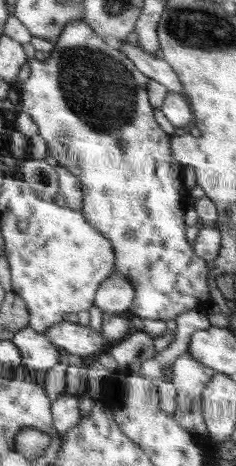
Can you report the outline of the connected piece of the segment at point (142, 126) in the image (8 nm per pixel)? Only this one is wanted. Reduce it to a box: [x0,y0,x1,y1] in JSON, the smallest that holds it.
[19,20,214,322]

